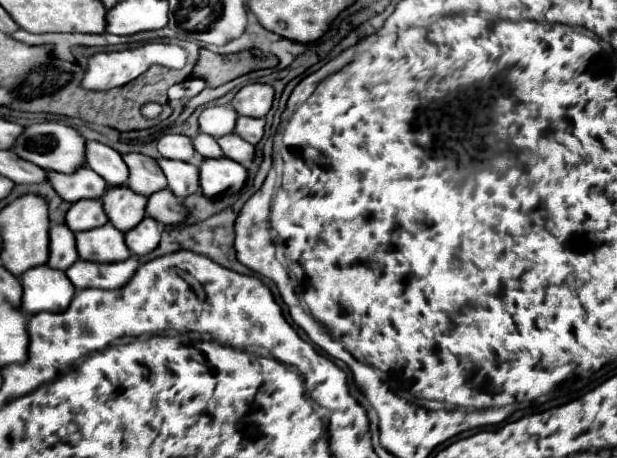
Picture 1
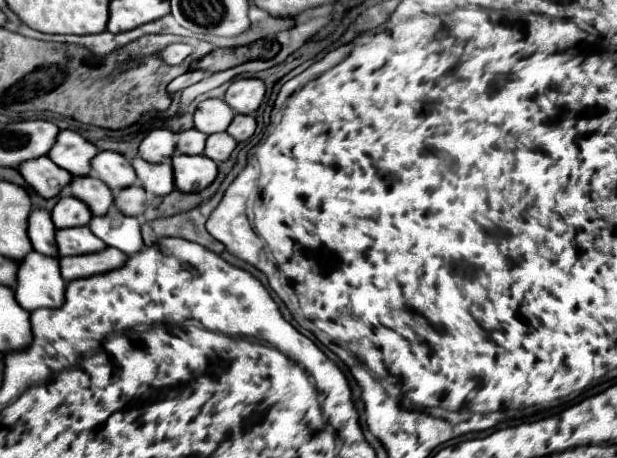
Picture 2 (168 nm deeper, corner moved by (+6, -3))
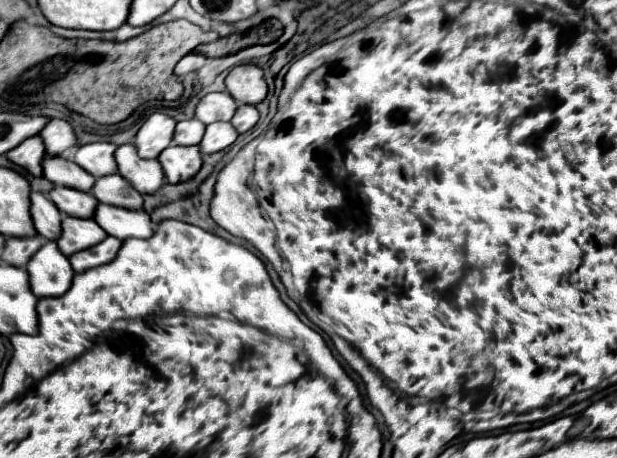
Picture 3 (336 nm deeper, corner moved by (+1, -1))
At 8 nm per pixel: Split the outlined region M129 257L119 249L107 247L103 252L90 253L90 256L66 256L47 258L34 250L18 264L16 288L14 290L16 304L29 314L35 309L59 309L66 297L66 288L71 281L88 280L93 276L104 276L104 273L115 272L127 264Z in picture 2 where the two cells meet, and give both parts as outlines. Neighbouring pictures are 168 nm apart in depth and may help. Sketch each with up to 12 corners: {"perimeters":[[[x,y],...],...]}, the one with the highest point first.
{"perimeters":[[[107,247],[90,256],[58,258],[60,276],[71,281],[115,272],[129,257]],[[34,250],[18,264],[16,304],[63,306],[58,258]]]}

